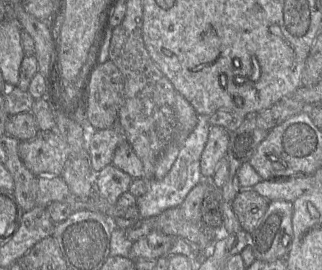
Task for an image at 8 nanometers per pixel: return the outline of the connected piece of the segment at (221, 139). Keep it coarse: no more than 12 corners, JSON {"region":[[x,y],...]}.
{"region":[[211,126],[200,160],[210,180],[226,156],[230,132]]}

